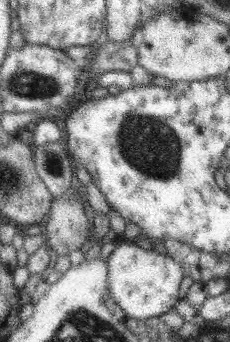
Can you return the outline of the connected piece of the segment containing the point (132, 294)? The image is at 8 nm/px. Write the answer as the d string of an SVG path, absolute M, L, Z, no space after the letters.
M118 244L106 261L109 296L126 316L138 320L159 317L179 301L178 290L183 270L168 255L144 250L134 244Z

